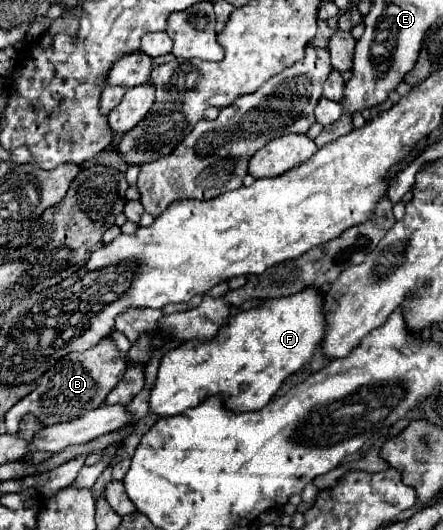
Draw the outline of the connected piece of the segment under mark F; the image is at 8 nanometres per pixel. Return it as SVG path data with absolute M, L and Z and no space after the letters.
M303 289L301 293L281 299L267 299L251 311L241 311L233 315L229 319L229 325L225 325L219 331L219 335L213 337L211 341L191 339L189 343L183 343L177 349L169 349L161 359L155 385L151 387L149 393L149 411L155 413L157 417L171 417L183 413L185 409L213 395L221 395L225 409L233 413L259 411L277 393L281 381L285 381L299 367L309 363L313 349L321 343L325 333L325 315L321 311L321 305L323 297L315 289Z

